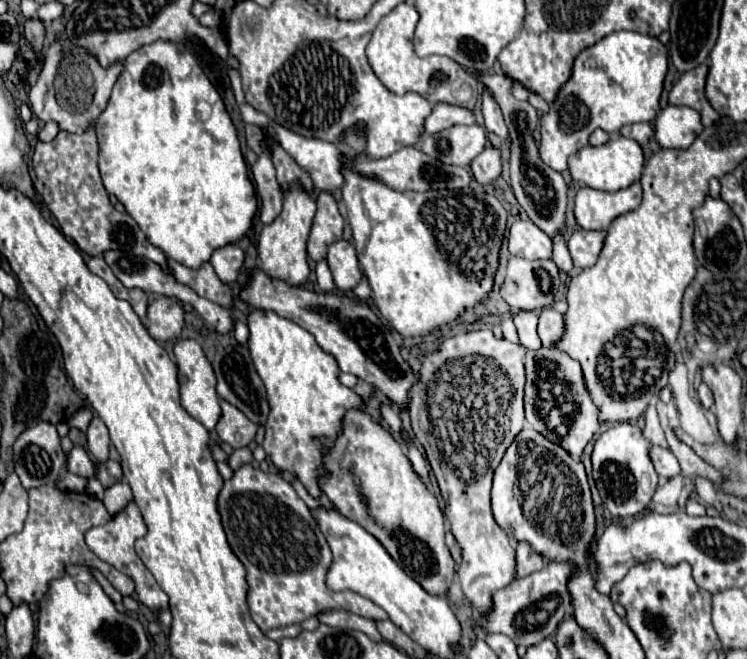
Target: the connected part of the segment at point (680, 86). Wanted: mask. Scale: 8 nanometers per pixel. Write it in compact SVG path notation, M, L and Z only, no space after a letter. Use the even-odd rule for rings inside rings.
M702 63L698 67L694 67L692 71L686 71L678 77L678 81L674 83L672 91L668 93L668 101L672 105L686 105L692 107L694 111L700 113L702 125L710 127L714 125L720 115L712 109L712 105L708 103L706 95L704 95L704 83L706 83L706 75L708 75L708 65Z

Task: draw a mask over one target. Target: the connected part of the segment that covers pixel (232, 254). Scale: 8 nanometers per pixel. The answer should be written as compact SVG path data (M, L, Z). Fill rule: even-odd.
M226 245L222 249L216 249L216 253L210 259L216 275L224 283L234 283L238 279L238 271L244 263L244 251L238 245Z

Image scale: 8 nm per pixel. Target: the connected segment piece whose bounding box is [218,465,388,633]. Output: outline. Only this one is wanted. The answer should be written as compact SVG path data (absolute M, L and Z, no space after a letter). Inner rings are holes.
M242 465L218 495L218 511L228 543L248 571L248 605L254 623L266 633L276 627L302 623L322 611L344 609L366 619L388 619L388 613L370 599L354 593L334 593L326 587L332 551L314 515L280 473L262 473Z

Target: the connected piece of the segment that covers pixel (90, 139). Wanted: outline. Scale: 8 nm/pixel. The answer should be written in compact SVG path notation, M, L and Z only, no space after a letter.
M88 127L88 131L84 131L82 135L60 131L50 143L38 141L32 155L32 167L36 173L36 191L42 195L44 203L58 219L62 233L70 237L84 253L102 255L104 251L118 249L152 259L162 267L164 273L170 273L168 257L158 247L152 247L148 243L130 215L118 213L110 205L108 193L98 173L98 143L94 127Z

